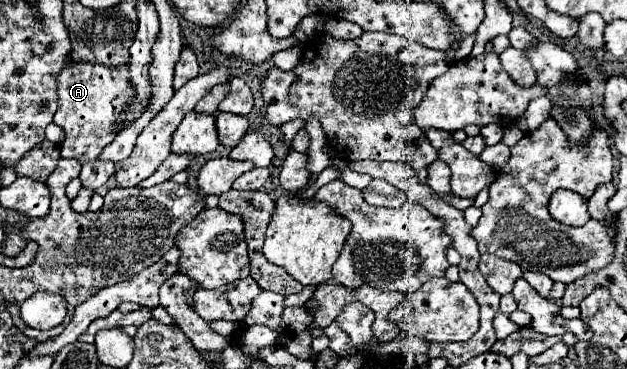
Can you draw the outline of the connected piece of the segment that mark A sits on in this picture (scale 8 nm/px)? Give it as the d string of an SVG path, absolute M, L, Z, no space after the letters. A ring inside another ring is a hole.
M92 62L70 64L70 68L64 66L56 80L56 94L58 110L54 114L54 122L66 132L60 154L62 158L76 158L80 162L98 158L102 148L114 140L116 132L124 128L118 118L136 98L136 90L130 82L130 70L126 64L108 68Z

